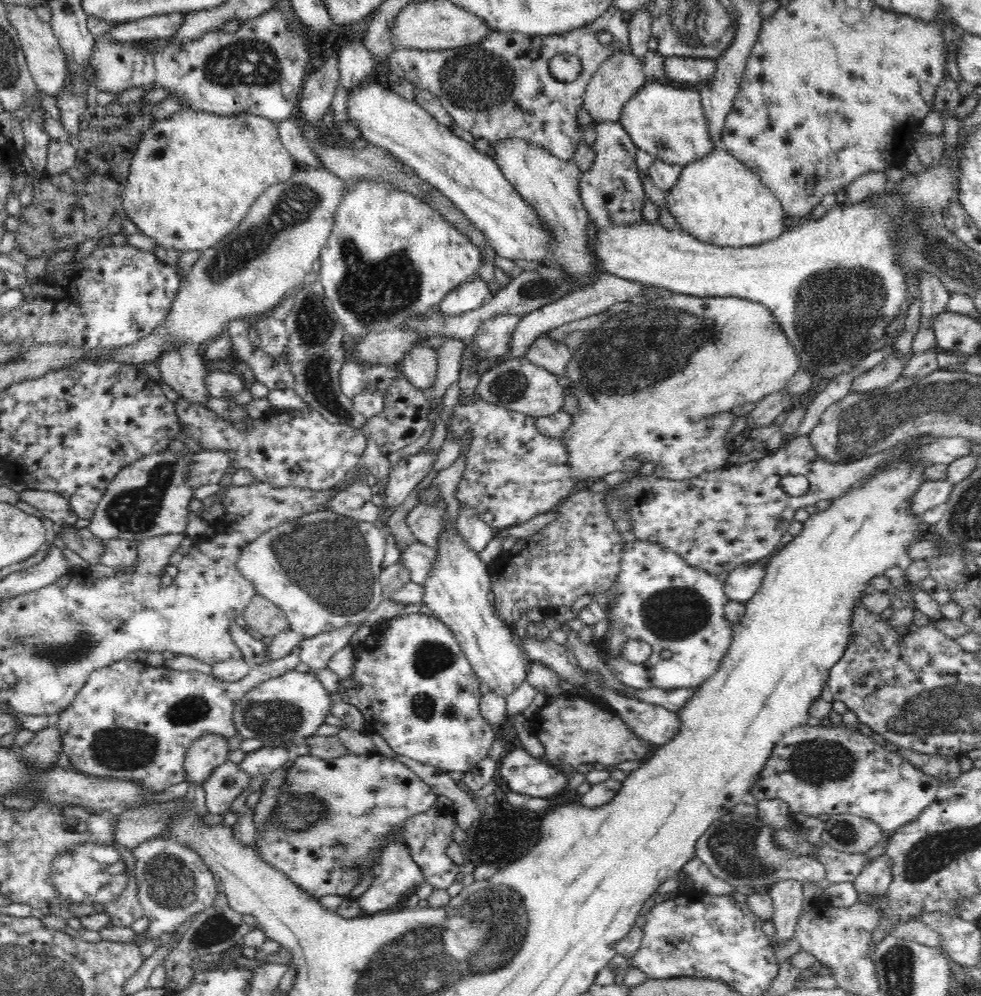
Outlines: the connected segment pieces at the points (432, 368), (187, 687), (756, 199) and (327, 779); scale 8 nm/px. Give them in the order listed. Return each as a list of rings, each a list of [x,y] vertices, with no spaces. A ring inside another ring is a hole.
[[[424,340],[408,348],[404,356],[404,376],[416,387],[428,392],[437,377],[437,351]]]
[[[298,644],[291,654],[279,660],[252,666],[252,672],[239,681],[218,680],[212,674],[194,671],[180,672],[164,665],[154,668],[139,661],[124,659],[114,662],[110,667],[94,671],[74,702],[59,714],[57,729],[61,734],[63,752],[68,755],[75,770],[88,776],[131,780],[143,786],[145,792],[164,792],[169,786],[186,781],[184,763],[188,748],[202,734],[219,734],[226,739],[238,735],[233,721],[234,705],[265,680],[292,672],[301,663],[300,651]]]
[[[722,140],[718,141],[715,149],[704,158],[683,166],[676,186],[665,194],[665,201],[678,227],[705,243],[721,247],[755,247],[778,238],[785,231],[784,211],[778,197],[762,184],[748,165],[727,151]]]
[[[378,752],[339,756],[328,762],[312,755],[299,756],[287,770],[285,794],[311,794],[314,799],[322,801],[322,805],[326,807],[326,816],[320,817],[305,829],[292,831],[282,827],[282,823],[272,819],[270,815],[263,831],[257,834],[255,847],[262,860],[283,872],[294,884],[318,899],[328,894],[344,896],[354,886],[358,886],[362,872],[371,870],[368,866],[374,862],[374,854],[380,848],[378,840],[386,838],[390,832],[396,832],[400,822],[404,822],[408,816],[427,812],[436,805],[437,800],[437,794],[432,792],[431,786],[410,767]]]

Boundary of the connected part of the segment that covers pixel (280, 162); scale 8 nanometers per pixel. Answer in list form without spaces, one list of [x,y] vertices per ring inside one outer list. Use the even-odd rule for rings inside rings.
[[[183,107],[144,132],[132,156],[123,207],[138,232],[154,238],[160,246],[180,252],[203,251],[232,232],[258,197],[274,184],[288,181],[298,167],[282,144],[274,121],[249,113],[222,115]]]

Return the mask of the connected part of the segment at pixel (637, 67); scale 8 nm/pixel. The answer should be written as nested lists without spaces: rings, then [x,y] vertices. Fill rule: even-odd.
[[[615,53],[592,76],[583,96],[583,108],[595,124],[617,122],[621,118],[623,107],[646,84],[645,78],[640,59],[634,57],[634,54]]]

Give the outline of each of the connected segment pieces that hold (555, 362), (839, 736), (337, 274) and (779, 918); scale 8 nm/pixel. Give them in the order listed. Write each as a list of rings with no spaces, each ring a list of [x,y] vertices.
[[[547,333],[539,336],[529,346],[527,359],[549,370],[552,374],[562,376],[566,374],[565,368],[573,358],[571,348],[561,342],[552,342]]]
[[[840,723],[837,726],[798,726],[778,737],[773,754],[760,772],[760,778],[750,788],[758,800],[782,800],[789,805],[792,814],[802,813],[809,817],[823,817],[849,813],[869,818],[878,824],[883,832],[895,833],[908,824],[930,805],[937,797],[939,781],[918,770],[897,752],[887,751],[870,737],[852,730]]]
[[[356,181],[347,186],[345,196],[342,198],[342,202],[338,204],[338,210],[336,216],[334,216],[334,226],[326,244],[322,247],[319,261],[321,262],[318,272],[320,282],[324,287],[326,298],[333,304],[333,309],[338,316],[342,329],[344,329],[348,343],[362,340],[370,332],[386,332],[403,328],[406,320],[410,319],[411,316],[425,314],[432,306],[439,305],[450,290],[458,288],[464,282],[470,282],[470,280],[478,278],[480,266],[483,262],[478,248],[470,242],[467,236],[458,232],[458,229],[450,224],[437,210],[410,193],[398,191],[390,183],[376,183],[374,181]]]
[[[794,879],[778,881],[769,888],[774,907],[773,938],[777,940],[772,944],[774,948],[795,936],[797,920],[802,913],[802,888],[802,883]]]

